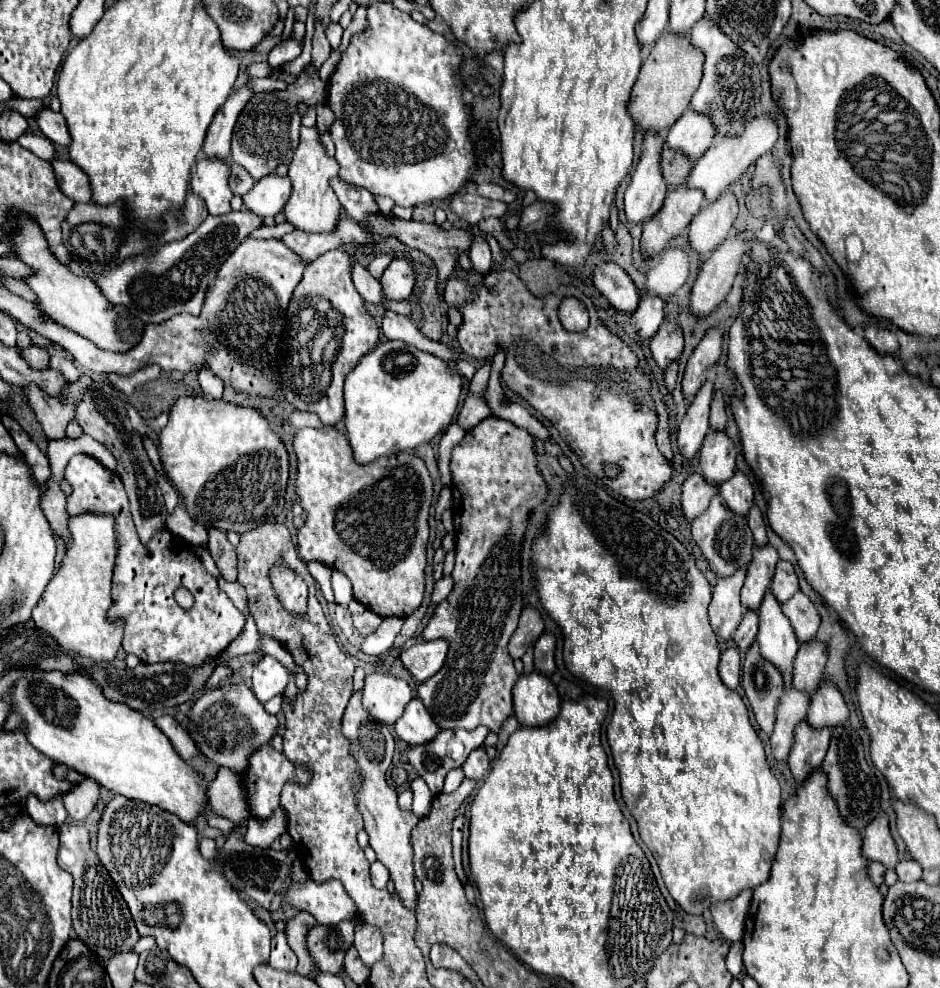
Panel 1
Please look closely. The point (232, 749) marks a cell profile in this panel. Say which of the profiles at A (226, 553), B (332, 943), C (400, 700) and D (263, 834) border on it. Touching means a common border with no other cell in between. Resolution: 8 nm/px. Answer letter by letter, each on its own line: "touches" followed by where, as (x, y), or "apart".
A: apart
B: apart
C: apart
D: apart

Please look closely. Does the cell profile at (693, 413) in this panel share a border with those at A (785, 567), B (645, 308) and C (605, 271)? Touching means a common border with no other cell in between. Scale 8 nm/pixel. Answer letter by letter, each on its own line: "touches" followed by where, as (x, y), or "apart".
A: apart
B: apart
C: apart

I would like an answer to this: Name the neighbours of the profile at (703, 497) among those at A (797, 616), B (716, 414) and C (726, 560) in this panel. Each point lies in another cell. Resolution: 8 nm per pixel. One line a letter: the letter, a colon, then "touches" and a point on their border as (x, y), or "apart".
A: apart
B: apart
C: touches (706, 508)

